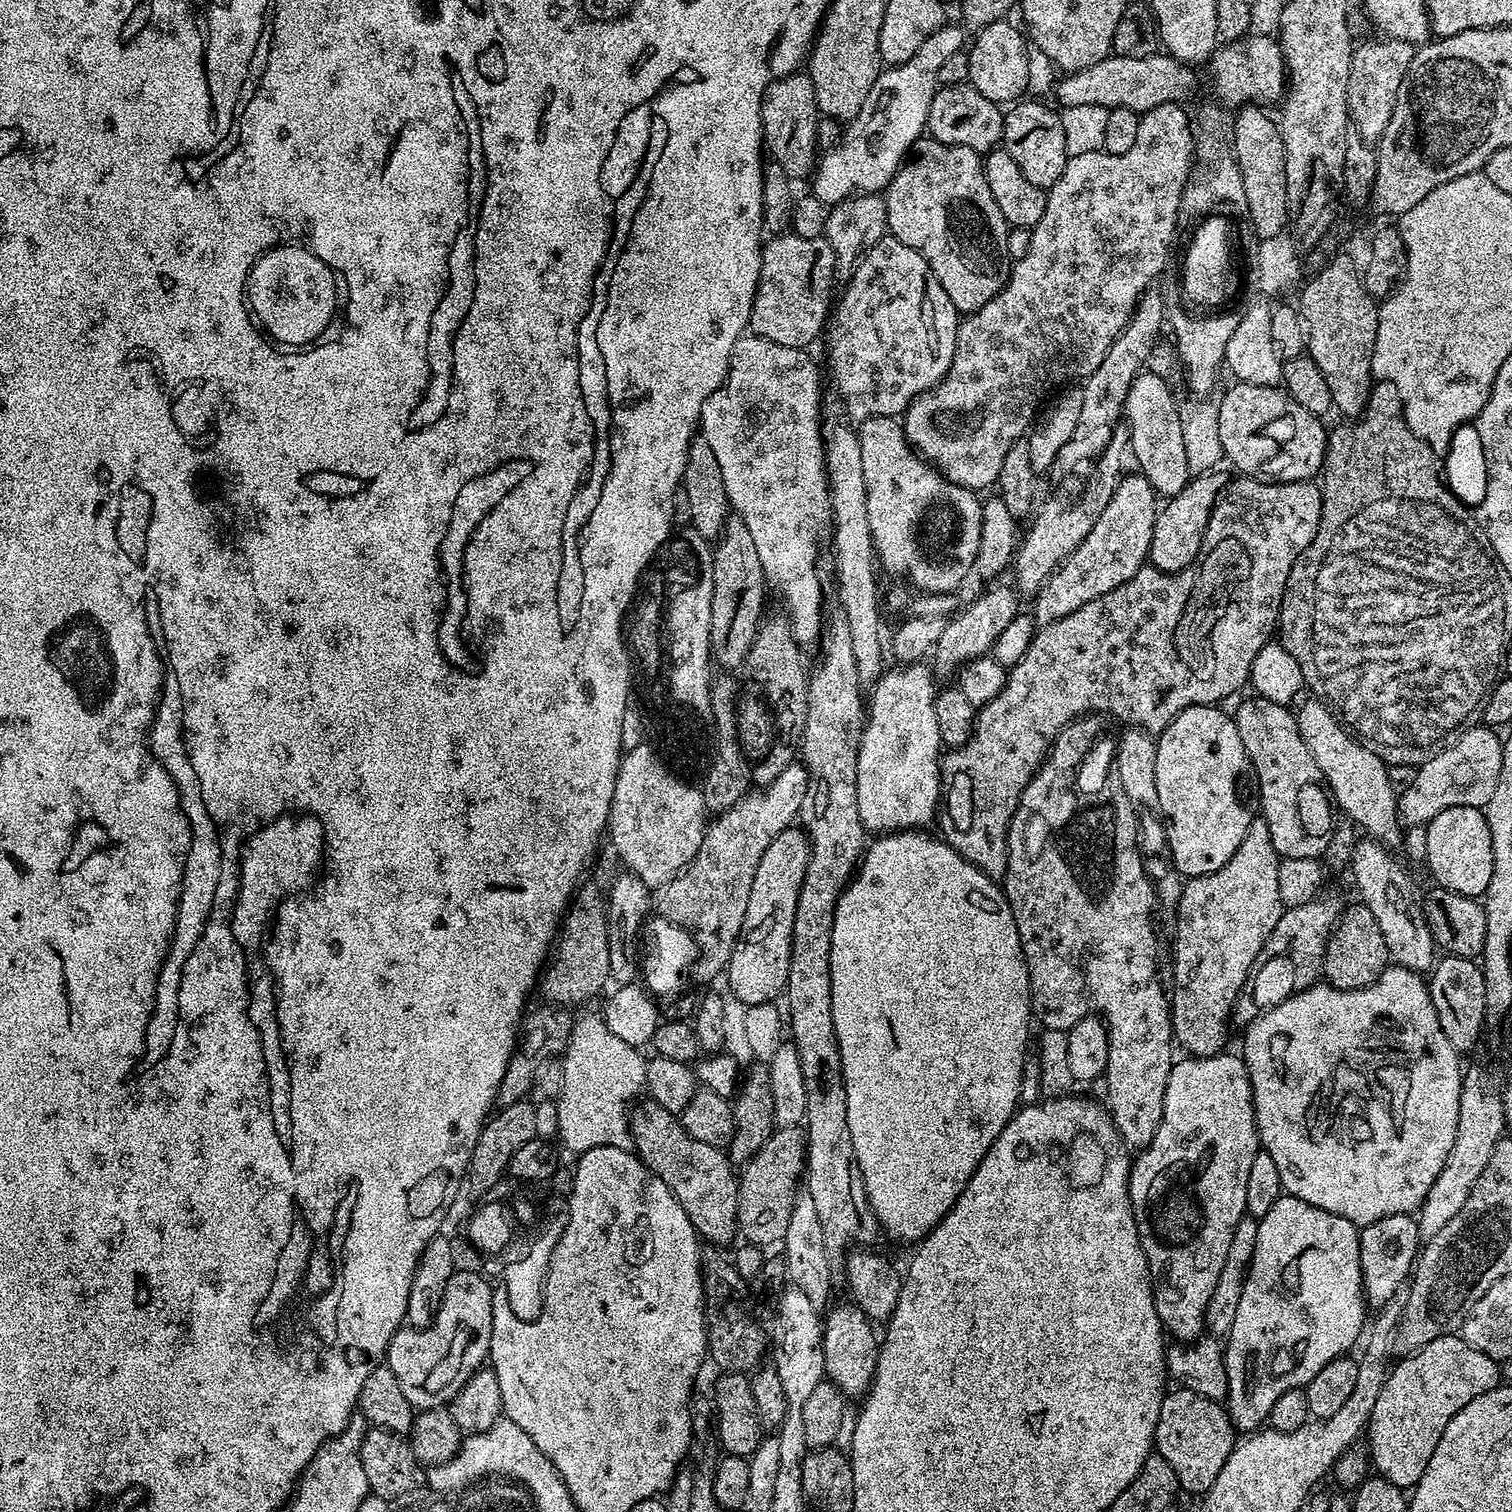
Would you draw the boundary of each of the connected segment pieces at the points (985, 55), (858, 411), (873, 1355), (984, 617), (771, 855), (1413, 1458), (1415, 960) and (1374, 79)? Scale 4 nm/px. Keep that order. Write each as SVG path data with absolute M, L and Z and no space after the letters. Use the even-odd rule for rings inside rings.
M1005 18L998 22L990 22L990 26L979 29L975 33L976 41L972 48L967 49L970 62L970 74L967 83L978 90L990 102L1001 106L1011 105L1019 101L1028 92L1029 63L1027 62L1029 45L1026 36L1019 27L1011 24L1011 19Z
M885 234L873 248L869 248L864 253L855 267L851 269L850 275L852 277L849 278L848 285L844 288L844 293L841 296L839 293L826 325L828 372L832 375L832 384L836 387L836 392L840 395L840 400L844 403L845 410L848 411L849 417L847 416L847 419L849 421L859 422L875 416L899 417L912 405L912 401L918 399L924 392L930 391L936 384L939 384L943 376L950 370L950 362L954 362L956 335L960 329L961 317L956 311L954 302L950 302L950 298L946 298L946 290L942 290L942 282L938 282L938 278L934 278L934 270L930 270L926 258L922 258L922 254L918 254L918 250L906 246L906 242L898 242L898 238L894 238L891 234Z
M833 1303L823 1317L824 1325L824 1375L835 1384L845 1397L863 1397L872 1387L872 1379L876 1373L876 1359L880 1353L881 1341L874 1329L873 1321L857 1304ZM832 1308L832 1309L831 1309Z
M1011 587L1008 588L992 588L989 592L982 593L973 604L965 603L947 621L934 649L934 657L936 656L934 668L937 673L952 671L955 673L971 660L991 653L992 643L998 638L998 634L1002 634L1002 630L1006 630L1006 626L1010 626L1010 622L1014 622L1018 614L1017 593Z
M791 826L770 842L758 861L740 939L726 971L728 984L741 1005L773 1003L775 996L787 989L794 910L798 910L798 894L802 890L802 878L806 878L811 849L812 843L803 827Z
M1459 1334L1434 1338L1434 1342L1403 1357L1399 1363L1397 1368L1395 1365L1389 1371L1382 1386L1382 1394L1378 1394L1378 1402L1374 1402L1366 1429L1366 1448L1370 1453L1371 1467L1379 1475L1394 1482L1394 1486L1411 1490L1416 1487L1422 1474L1426 1474L1426 1466L1430 1466L1430 1454L1434 1454L1434 1446L1438 1446L1446 1426L1450 1426L1450 1418L1454 1418L1454 1414L1458 1414L1466 1402L1474 1402L1478 1394L1486 1394L1501 1384L1501 1365L1494 1358L1482 1354L1482 1350L1470 1346Z
M1375 838L1357 839L1350 873L1356 879L1356 888L1364 899L1361 900L1363 907L1368 908L1370 914L1374 914L1374 919L1382 929L1382 938L1386 938L1389 957L1401 968L1424 974L1433 967L1438 949L1432 940L1418 892L1416 896L1412 889L1411 878L1388 852L1391 851Z
M1376 38L1365 44L1357 43L1350 62L1350 86L1348 87L1348 115L1351 123L1360 127L1359 139L1379 141L1380 135L1390 126L1394 114L1394 102L1408 72L1408 63L1416 56L1417 45L1391 38Z

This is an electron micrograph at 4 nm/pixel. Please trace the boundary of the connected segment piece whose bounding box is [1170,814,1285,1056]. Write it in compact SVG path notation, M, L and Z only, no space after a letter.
M1256 814L1253 815L1250 826L1246 830L1246 838L1242 838L1242 846L1238 846L1238 850L1234 850L1234 858L1230 858L1230 862L1226 862L1226 866L1222 866L1218 870L1214 870L1205 876L1191 877L1191 879L1184 884L1180 900L1176 903L1174 909L1174 915L1176 915L1176 953L1172 956L1170 1011L1172 1014L1172 1035L1175 1043L1179 1045L1179 1047L1181 1044L1181 1046L1188 1051L1185 1053L1191 1054L1192 1056L1214 1056L1225 1051L1224 1043L1228 1040L1228 1028L1230 1029L1232 1009L1236 1007L1236 999L1240 996L1246 978L1254 966L1254 958L1258 958L1258 954L1262 950L1266 938L1270 938L1274 926L1278 926L1278 918L1282 918L1282 914L1285 910L1280 887L1278 886L1281 859L1274 850L1274 842L1270 842L1270 826L1266 826L1263 815Z

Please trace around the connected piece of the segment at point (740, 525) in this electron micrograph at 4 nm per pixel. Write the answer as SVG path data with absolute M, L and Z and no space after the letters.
M729 518L724 523L720 539L715 541L712 552L712 573L714 574L714 594L710 598L710 638L712 654L721 669L736 670L750 654L760 621L765 615L764 588L766 581L762 561L758 559L758 549L746 530L746 522Z

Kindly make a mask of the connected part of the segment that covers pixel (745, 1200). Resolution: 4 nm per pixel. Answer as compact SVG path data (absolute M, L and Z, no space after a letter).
M803 1127L776 1128L760 1150L739 1169L738 1214L736 1227L749 1244L779 1245L790 1223L790 1212L798 1195L796 1183L806 1172L806 1132Z

